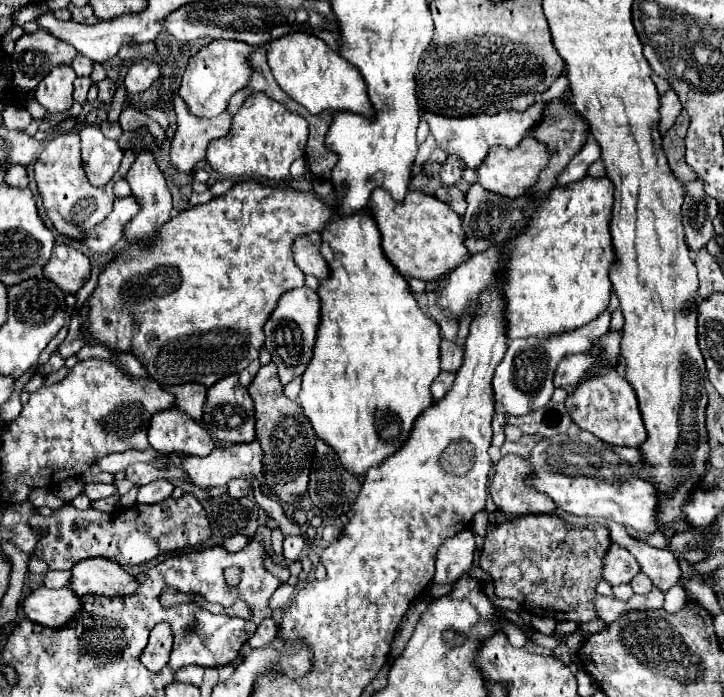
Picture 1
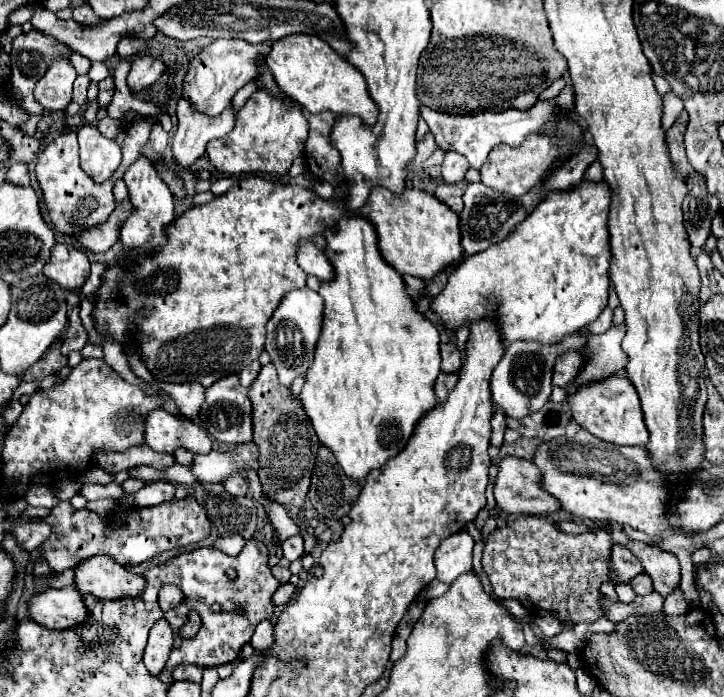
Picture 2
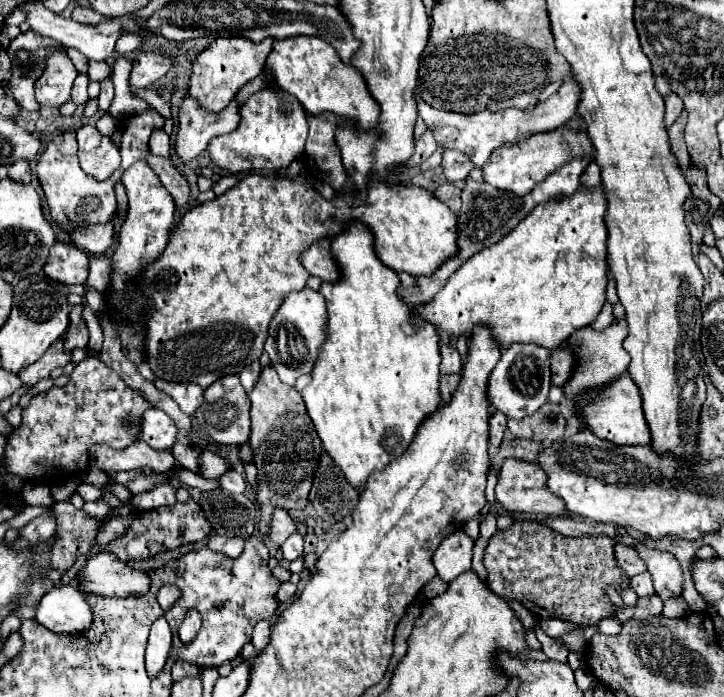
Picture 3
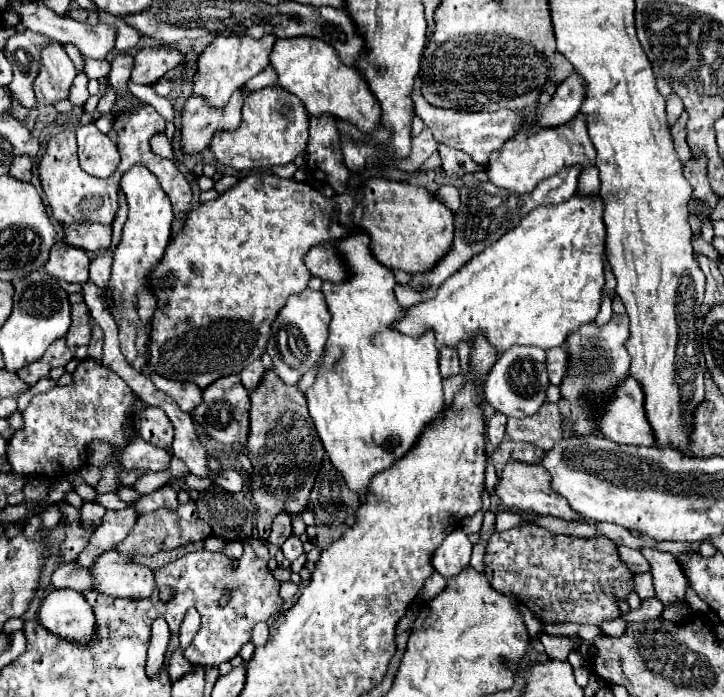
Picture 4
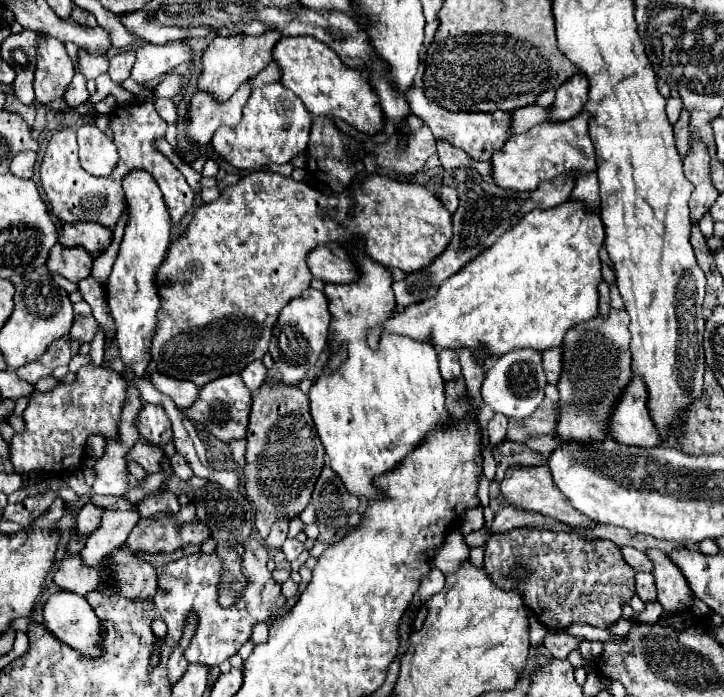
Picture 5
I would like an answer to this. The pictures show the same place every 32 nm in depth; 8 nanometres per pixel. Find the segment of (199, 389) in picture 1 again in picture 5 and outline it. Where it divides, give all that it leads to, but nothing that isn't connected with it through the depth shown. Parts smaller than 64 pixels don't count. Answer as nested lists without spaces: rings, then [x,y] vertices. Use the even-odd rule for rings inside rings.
[[[156,370],[150,372],[150,380],[152,380],[152,384],[160,392],[164,392],[166,396],[170,396],[180,410],[190,408],[198,400],[198,386],[192,384],[192,382],[172,380],[168,376],[160,376],[160,372],[156,372]]]

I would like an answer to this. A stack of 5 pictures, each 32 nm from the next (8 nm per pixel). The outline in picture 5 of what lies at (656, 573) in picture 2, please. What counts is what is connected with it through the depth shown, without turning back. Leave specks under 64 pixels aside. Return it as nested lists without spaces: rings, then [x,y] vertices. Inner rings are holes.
[[[646,550],[646,556],[654,564],[654,580],[658,590],[658,602],[664,606],[664,610],[684,610],[692,606],[692,592],[690,586],[680,572],[680,568],[670,560],[668,554],[660,550]]]

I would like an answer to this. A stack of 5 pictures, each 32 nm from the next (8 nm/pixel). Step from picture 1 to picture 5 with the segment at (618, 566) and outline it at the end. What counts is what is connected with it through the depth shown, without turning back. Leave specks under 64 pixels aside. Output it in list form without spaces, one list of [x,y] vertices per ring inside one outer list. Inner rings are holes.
[[[620,548],[622,550],[622,558],[628,562],[628,566],[634,570],[634,572],[652,572],[652,562],[648,560],[648,556],[640,550],[634,550],[634,548]]]

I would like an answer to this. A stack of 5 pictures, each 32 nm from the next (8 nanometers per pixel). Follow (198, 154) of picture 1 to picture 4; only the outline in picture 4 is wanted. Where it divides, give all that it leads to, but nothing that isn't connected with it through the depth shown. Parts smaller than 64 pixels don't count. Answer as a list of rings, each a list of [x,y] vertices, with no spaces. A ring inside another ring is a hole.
[[[242,90],[236,92],[236,96],[232,96],[232,100],[220,110],[208,108],[208,104],[204,104],[204,100],[200,100],[198,96],[190,96],[182,108],[182,154],[194,156],[210,144],[214,134],[236,130],[242,118],[242,102]]]

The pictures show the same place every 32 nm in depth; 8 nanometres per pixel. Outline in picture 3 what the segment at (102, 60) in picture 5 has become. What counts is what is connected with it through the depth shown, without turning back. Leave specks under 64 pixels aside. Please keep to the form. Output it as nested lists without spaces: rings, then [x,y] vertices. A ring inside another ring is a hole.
[[[90,62],[90,68],[88,68],[88,76],[90,80],[104,80],[110,76],[110,68],[106,62]]]

